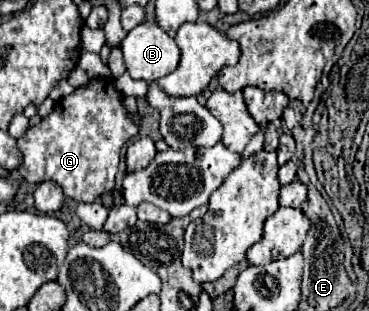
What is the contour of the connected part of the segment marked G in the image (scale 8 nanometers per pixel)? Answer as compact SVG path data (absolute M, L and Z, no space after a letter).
M92 78L84 86L76 88L70 96L56 102L54 110L40 120L36 126L28 126L26 134L18 138L18 148L24 154L24 162L18 168L20 176L32 184L42 184L46 180L52 180L62 186L64 196L72 198L76 202L94 202L104 192L110 192L114 188L114 176L118 172L120 162L120 150L122 146L138 134L138 124L132 120L132 114L124 106L124 94L116 90L114 78Z

